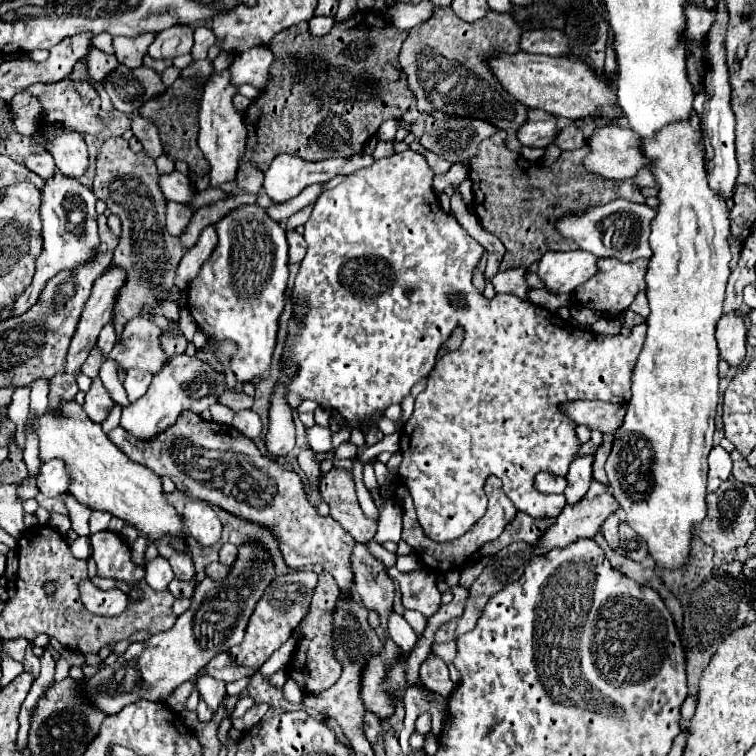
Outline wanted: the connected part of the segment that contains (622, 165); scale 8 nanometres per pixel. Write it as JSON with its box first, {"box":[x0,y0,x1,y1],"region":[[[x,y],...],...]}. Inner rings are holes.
{"box":[585,127,645,179],"region":[[[599,127],[587,137],[587,147],[585,171],[605,179],[629,179],[645,165],[645,157],[637,147],[637,135],[627,127]]]}

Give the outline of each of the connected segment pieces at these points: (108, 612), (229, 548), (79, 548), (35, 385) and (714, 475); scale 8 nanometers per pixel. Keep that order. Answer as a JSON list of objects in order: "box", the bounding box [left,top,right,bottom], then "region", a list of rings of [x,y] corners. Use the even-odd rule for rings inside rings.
[{"box":[81,581,127,617],"region":[[[91,581],[81,583],[81,601],[85,603],[85,607],[95,613],[95,615],[103,615],[103,617],[115,617],[121,611],[125,611],[127,607],[127,595],[121,589],[97,589]]]},{"box":[219,543,237,567],"region":[[[225,543],[225,545],[221,547],[221,551],[219,551],[219,561],[221,561],[223,565],[231,567],[233,561],[235,561],[235,557],[237,557],[237,549],[235,549],[235,545]]]},{"box":[69,537,91,559],"region":[[[78,537],[69,547],[71,547],[71,553],[73,553],[77,559],[87,559],[87,557],[91,555],[89,537]]]},{"box":[31,379,47,413],"region":[[[35,379],[31,385],[31,409],[35,409],[39,413],[39,409],[43,411],[47,407],[47,379]]]},{"box":[707,445,733,493],"region":[[[715,445],[709,453],[709,483],[707,483],[709,493],[717,491],[717,487],[729,479],[731,469],[733,469],[731,455],[723,447]]]}]

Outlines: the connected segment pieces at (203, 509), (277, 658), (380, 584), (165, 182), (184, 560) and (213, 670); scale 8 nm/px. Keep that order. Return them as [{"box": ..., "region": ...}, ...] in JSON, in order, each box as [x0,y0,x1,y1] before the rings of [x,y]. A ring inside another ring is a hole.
[{"box":[183,501,223,547],"region":[[[191,501],[183,509],[183,523],[193,539],[197,539],[199,545],[209,547],[215,545],[221,539],[223,525],[217,517],[217,513],[203,501]]]},{"box":[258,637,296,677],"region":[[[290,637],[286,643],[275,651],[271,657],[258,669],[264,677],[270,677],[278,670],[284,668],[291,659],[296,647],[296,640]]]},{"box":[353,543,395,627],"region":[[[355,543],[353,549],[353,581],[355,595],[359,595],[367,609],[375,609],[381,615],[381,627],[387,627],[395,587],[383,561],[373,557],[365,543]]]},{"box":[159,169,193,203],"region":[[[177,169],[171,173],[159,173],[159,187],[169,201],[189,203],[193,199],[193,187],[189,179]]]},{"box":[155,543,195,579],"region":[[[155,543],[155,545],[159,555],[165,555],[165,559],[169,559],[169,565],[177,579],[191,579],[195,575],[195,567],[189,555],[177,555],[177,551],[169,547],[169,543]]]},{"box":[199,653,255,681],"region":[[[221,653],[219,657],[211,659],[209,665],[205,665],[199,675],[211,675],[211,677],[217,677],[221,681],[237,681],[241,677],[251,677],[255,673],[255,669],[249,669],[249,667],[241,667],[241,665],[233,665],[229,661],[229,655],[227,653]]]}]

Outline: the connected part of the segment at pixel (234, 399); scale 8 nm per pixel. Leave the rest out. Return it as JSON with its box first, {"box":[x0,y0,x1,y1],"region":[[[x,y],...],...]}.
{"box":[219,391,253,411],"region":[[[227,391],[225,395],[221,395],[219,403],[227,405],[227,407],[231,407],[231,409],[235,409],[235,411],[239,411],[239,409],[251,409],[253,397],[249,397],[249,395],[243,393],[243,391],[239,391],[239,393],[237,393],[237,391]]]}

